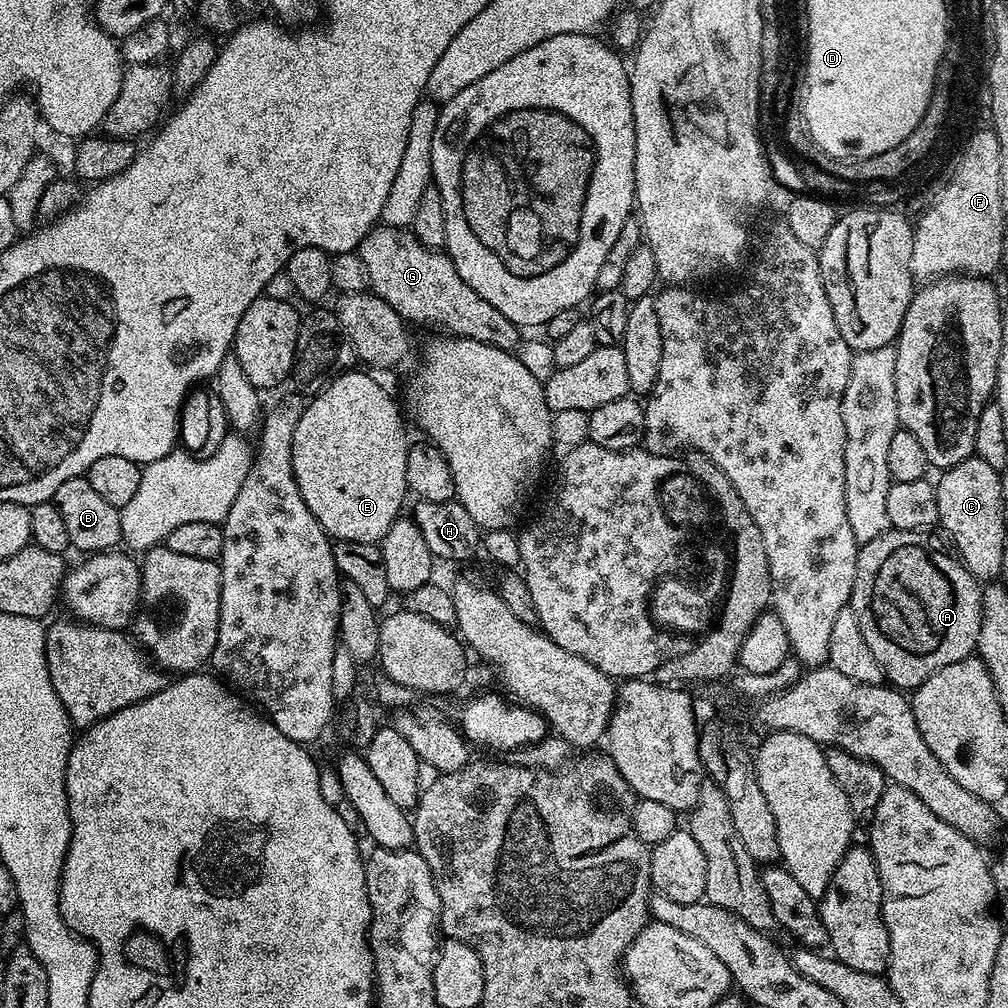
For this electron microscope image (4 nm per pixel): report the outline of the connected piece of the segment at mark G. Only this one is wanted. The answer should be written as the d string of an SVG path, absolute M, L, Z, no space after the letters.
M381 222L369 230L366 238L362 238L358 251L362 266L366 266L371 291L386 301L409 325L429 324L436 328L432 330L439 330L453 338L486 342L507 352L512 352L521 343L522 332L518 325L494 310L494 306L490 306L490 302L478 294L478 290L470 290L470 286L462 282L462 274L458 274L447 251L422 246L422 242L418 242L416 235L408 228L391 228Z

